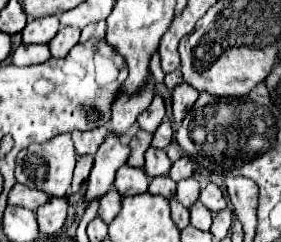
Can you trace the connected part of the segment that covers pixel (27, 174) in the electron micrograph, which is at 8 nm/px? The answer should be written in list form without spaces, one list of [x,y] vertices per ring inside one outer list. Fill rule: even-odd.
[[[60,134],[44,144],[32,144],[22,150],[16,158],[16,180],[30,188],[42,190],[50,196],[66,196],[72,180],[72,170],[76,164],[76,152],[70,140],[70,134]]]

